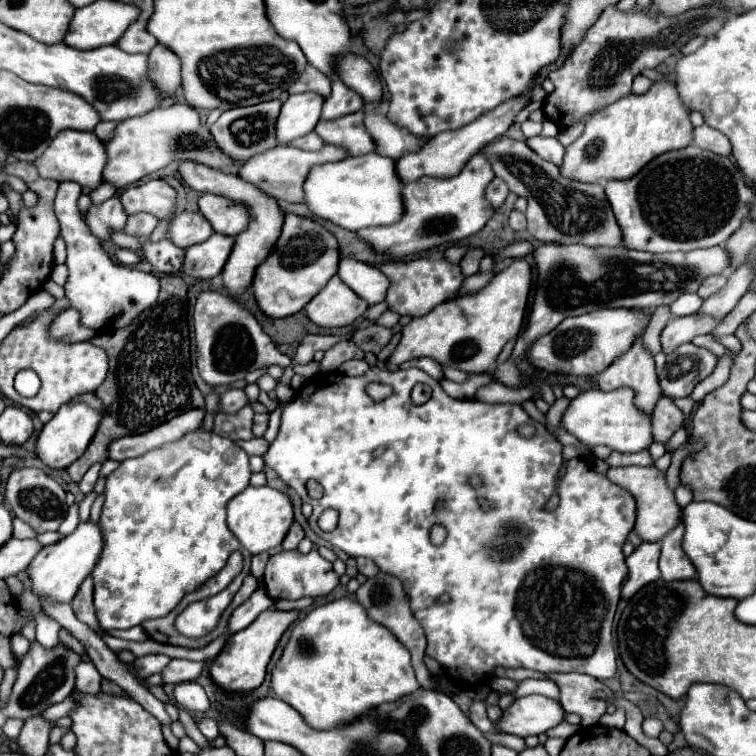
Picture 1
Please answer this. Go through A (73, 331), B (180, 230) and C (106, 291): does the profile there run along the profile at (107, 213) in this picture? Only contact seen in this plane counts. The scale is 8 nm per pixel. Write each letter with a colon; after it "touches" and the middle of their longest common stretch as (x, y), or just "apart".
A: apart
B: apart
C: touches (90, 231)

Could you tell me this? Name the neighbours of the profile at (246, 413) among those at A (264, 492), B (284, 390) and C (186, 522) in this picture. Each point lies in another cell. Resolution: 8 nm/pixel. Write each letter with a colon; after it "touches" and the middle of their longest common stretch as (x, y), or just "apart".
A: apart
B: apart
C: touches (224, 437)

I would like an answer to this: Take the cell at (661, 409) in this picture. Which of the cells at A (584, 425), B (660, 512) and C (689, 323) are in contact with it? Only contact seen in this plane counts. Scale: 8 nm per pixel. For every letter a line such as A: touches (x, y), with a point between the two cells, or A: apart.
A: touches (651, 428)
B: apart
C: apart

